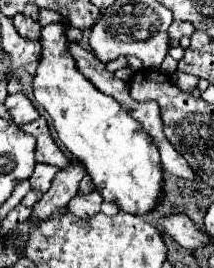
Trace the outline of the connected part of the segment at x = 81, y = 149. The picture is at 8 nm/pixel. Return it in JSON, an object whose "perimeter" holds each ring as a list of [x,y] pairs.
{"perimeter":[[[63,24],[43,26],[39,42],[43,50],[33,78],[33,92],[35,100],[53,118],[59,140],[87,168],[95,188],[105,200],[115,200],[119,208],[129,214],[151,210],[161,196],[163,166],[159,164],[159,152],[149,134],[113,96],[99,92],[95,84],[79,72],[69,52]]]}

